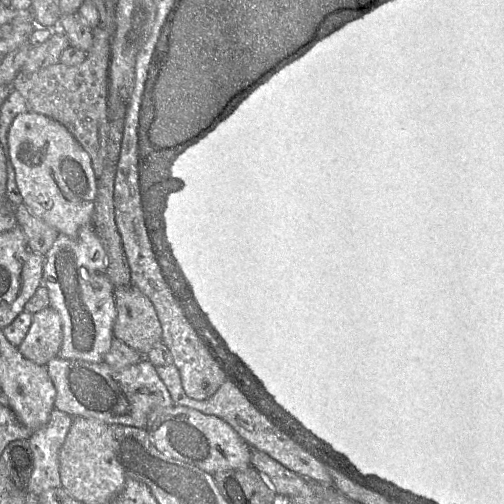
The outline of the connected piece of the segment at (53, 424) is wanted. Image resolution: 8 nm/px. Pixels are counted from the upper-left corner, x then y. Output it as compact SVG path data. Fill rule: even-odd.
M55 408L48 422L31 433L28 441L34 456L34 469L28 484L28 492L40 495L48 489L62 486L59 452L73 418Z

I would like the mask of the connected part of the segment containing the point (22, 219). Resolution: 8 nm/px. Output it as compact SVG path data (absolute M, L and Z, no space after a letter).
M24 203L15 206L15 215L18 226L22 228L28 239L30 249L45 256L59 233L35 216Z

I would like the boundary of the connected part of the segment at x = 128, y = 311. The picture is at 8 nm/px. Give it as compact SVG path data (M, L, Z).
M134 286L116 287L114 298L116 304L114 337L141 353L145 358L154 345L162 341L162 327L153 303Z

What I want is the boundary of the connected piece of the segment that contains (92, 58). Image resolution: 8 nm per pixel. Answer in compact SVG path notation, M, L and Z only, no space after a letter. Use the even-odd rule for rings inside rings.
M98 25L93 29L92 47L81 64L67 66L58 62L30 74L20 70L11 85L20 92L29 112L48 116L67 128L89 154L97 179L104 171L107 154L110 42L108 32Z

